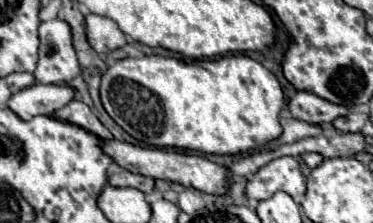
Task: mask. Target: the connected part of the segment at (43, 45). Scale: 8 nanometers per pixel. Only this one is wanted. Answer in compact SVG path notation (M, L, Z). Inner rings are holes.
M62 20L40 24L40 52L34 76L42 84L68 84L80 74L80 64L72 46L70 26Z

